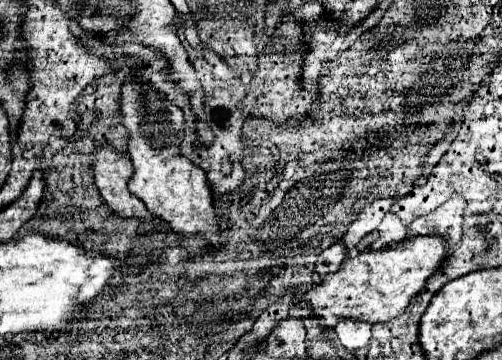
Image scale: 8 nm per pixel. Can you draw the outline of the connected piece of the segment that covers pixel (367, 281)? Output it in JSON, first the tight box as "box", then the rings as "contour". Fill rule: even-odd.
{"box":[304,238,446,328],"contour":[[[412,238],[410,242],[390,244],[382,250],[366,250],[356,258],[344,260],[338,272],[326,274],[320,282],[304,294],[306,304],[316,318],[322,318],[324,328],[334,328],[340,318],[354,318],[362,322],[386,322],[406,310],[410,298],[422,290],[426,278],[434,274],[444,262],[446,242],[442,238]]]}

